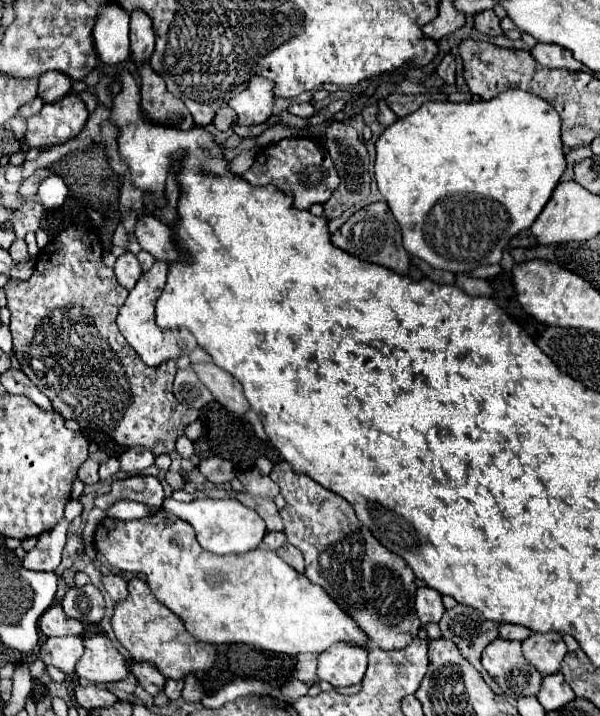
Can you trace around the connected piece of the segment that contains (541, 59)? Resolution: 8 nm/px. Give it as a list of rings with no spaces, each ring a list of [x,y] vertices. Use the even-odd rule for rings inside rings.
[[[537,42],[531,50],[533,58],[545,68],[565,68],[565,70],[581,70],[581,64],[571,56],[571,50],[565,50],[555,44]]]

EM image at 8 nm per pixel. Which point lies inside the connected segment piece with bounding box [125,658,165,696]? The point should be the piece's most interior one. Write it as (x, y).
(151, 679)

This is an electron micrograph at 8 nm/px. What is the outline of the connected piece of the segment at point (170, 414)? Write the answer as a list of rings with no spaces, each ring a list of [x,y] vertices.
[[[75,224],[59,232],[59,236],[39,252],[31,278],[9,280],[5,292],[11,312],[13,354],[21,370],[51,400],[59,414],[75,420],[81,428],[105,432],[121,446],[145,446],[155,456],[175,450],[175,440],[183,436],[185,424],[199,418],[199,411],[179,403],[171,394],[171,382],[177,370],[175,360],[167,360],[157,368],[143,364],[117,330],[115,318],[129,292],[115,280],[113,268],[103,264],[101,242],[91,230]]]

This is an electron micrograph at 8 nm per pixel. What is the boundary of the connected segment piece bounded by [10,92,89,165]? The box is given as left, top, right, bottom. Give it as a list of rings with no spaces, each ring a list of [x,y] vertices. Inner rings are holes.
[[[73,92],[59,102],[47,102],[39,114],[27,120],[21,151],[10,157],[10,163],[21,165],[27,148],[51,148],[75,138],[83,130],[87,118],[85,102]]]

